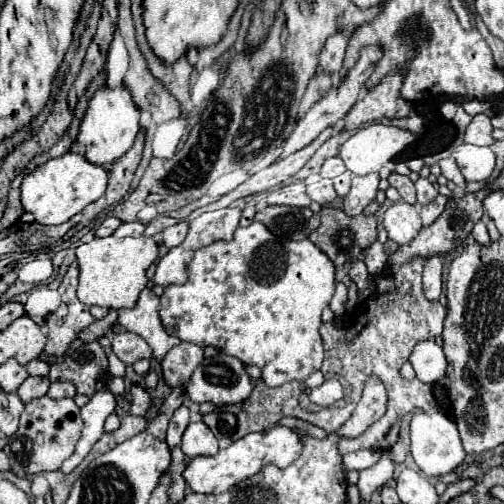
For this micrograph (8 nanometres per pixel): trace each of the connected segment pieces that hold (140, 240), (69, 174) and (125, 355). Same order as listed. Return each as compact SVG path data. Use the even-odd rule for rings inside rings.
M103 237L93 239L85 245L77 247L79 261L79 299L85 305L99 305L107 309L123 309L133 307L139 299L139 293L147 287L147 269L157 257L157 243L151 237Z
M69 151L57 159L49 159L45 165L37 167L23 179L21 203L25 211L35 217L37 223L61 225L83 211L89 203L97 201L107 189L107 179L109 171L105 171L101 165L89 163L81 153Z
M121 331L115 333L111 337L111 345L113 345L113 353L125 363L125 365L133 365L137 359L151 359L153 351L151 347L135 333L129 331Z

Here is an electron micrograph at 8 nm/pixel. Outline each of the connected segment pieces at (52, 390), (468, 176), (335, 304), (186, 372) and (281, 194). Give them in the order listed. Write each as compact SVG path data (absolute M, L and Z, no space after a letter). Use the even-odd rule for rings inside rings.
M59 381L59 383L51 383L47 395L51 399L63 399L63 397L75 397L75 385L67 383L67 381Z
M463 143L451 153L451 157L461 169L465 181L485 181L495 167L495 155L489 147Z
M337 283L335 295L333 295L329 307L331 307L331 311L333 311L337 317L341 317L341 315L345 313L345 305L347 305L347 285Z
M179 343L175 345L165 359L161 361L163 379L171 387L179 387L187 383L195 371L195 367L203 361L203 349L193 343Z
M289 183L281 189L275 189L267 195L269 205L291 205L291 207L309 207L311 199L305 191L303 183Z

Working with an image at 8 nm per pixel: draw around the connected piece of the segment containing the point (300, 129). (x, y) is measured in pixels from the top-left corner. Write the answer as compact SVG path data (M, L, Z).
M371 45L371 47L365 47L365 49L361 51L361 57L359 57L357 65L349 71L347 79L345 79L339 87L333 87L321 101L317 101L317 103L309 109L309 113L297 123L295 131L293 131L291 137L285 141L285 147L283 147L283 153L279 155L279 159L285 159L287 155L291 155L291 153L303 149L303 147L309 145L309 143L311 143L311 141L313 141L325 127L335 127L335 125L349 113L349 109L353 107L353 103L357 101L357 95L359 95L363 83L369 79L371 71L373 71L373 67L377 65L377 61L381 59L381 55L383 55L383 51L381 51L379 45Z

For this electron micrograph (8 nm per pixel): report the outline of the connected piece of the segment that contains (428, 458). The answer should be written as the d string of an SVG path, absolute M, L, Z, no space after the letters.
M415 413L411 421L411 455L417 467L429 477L441 477L451 473L465 459L465 449L461 445L461 437L457 425L447 419L443 413Z

